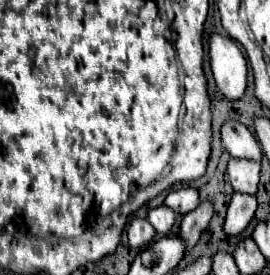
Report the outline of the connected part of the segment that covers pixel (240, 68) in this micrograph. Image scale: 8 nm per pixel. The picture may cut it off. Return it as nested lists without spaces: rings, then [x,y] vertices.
[[[210,36],[210,66],[220,92],[228,100],[240,100],[246,90],[248,66],[240,48],[228,36]]]

